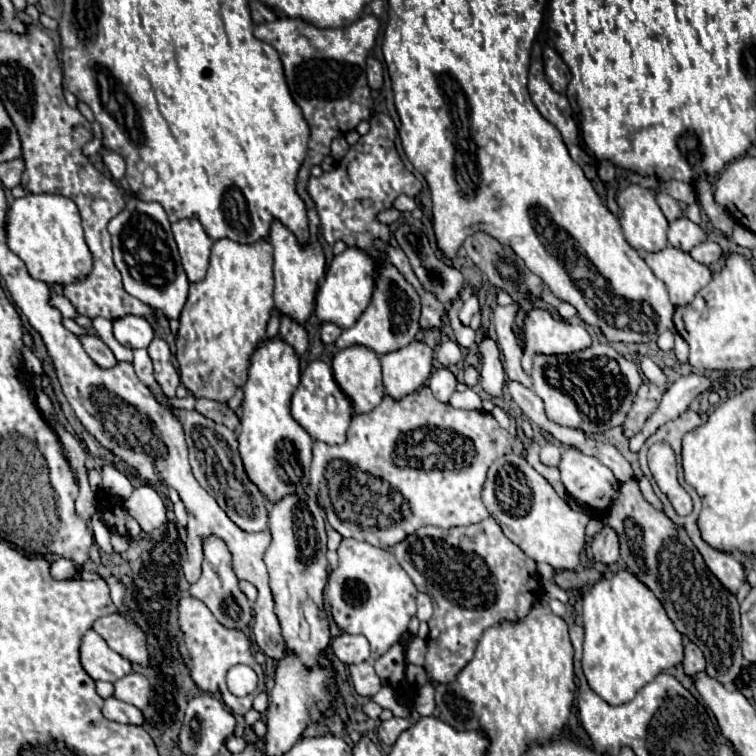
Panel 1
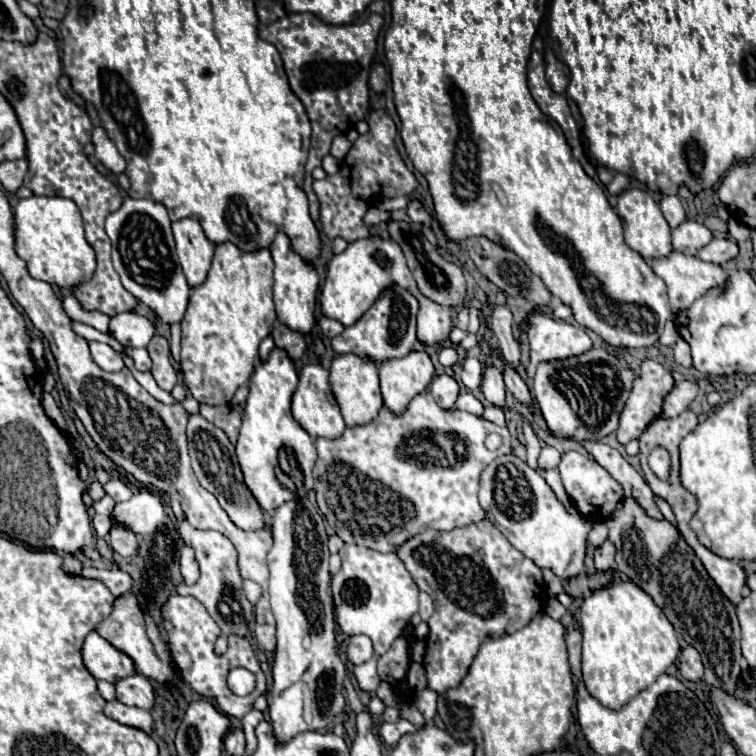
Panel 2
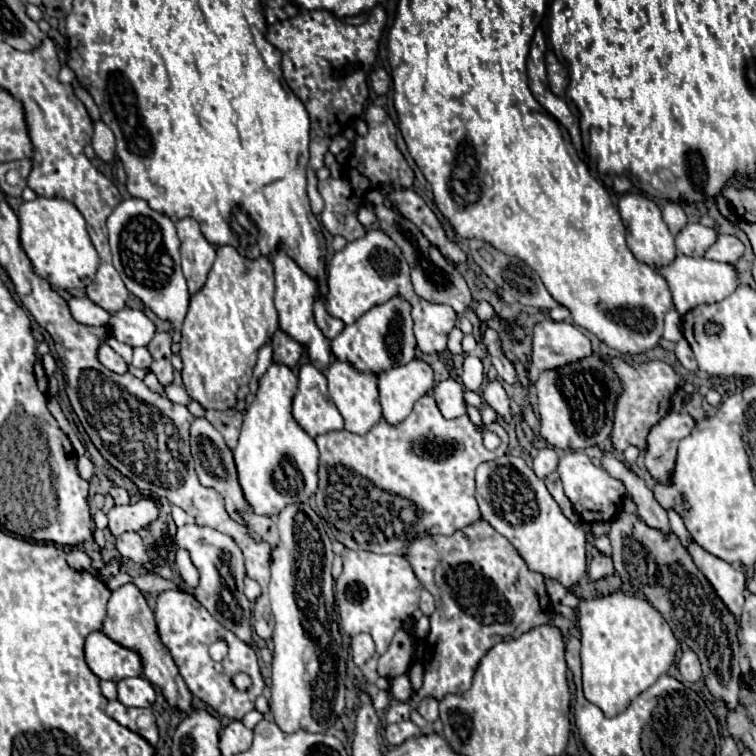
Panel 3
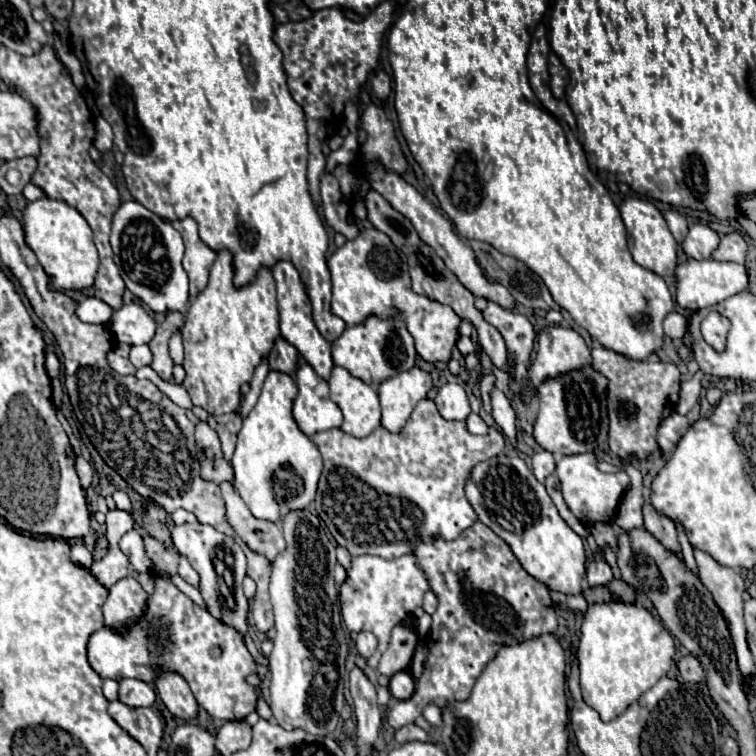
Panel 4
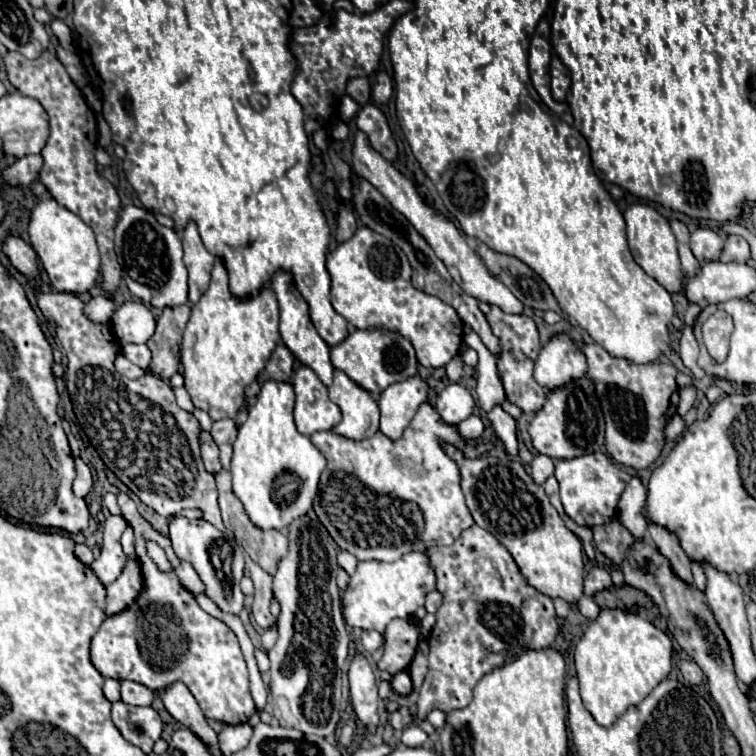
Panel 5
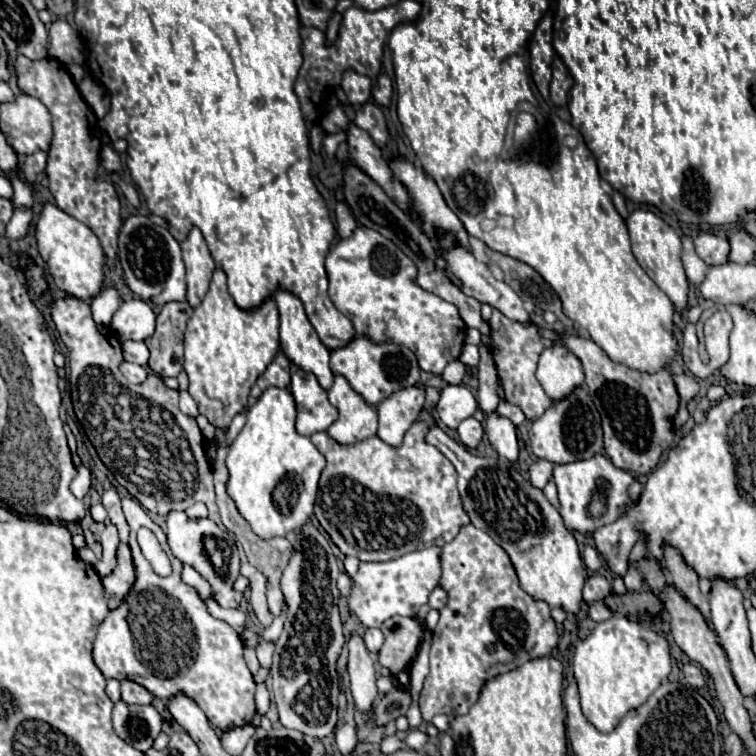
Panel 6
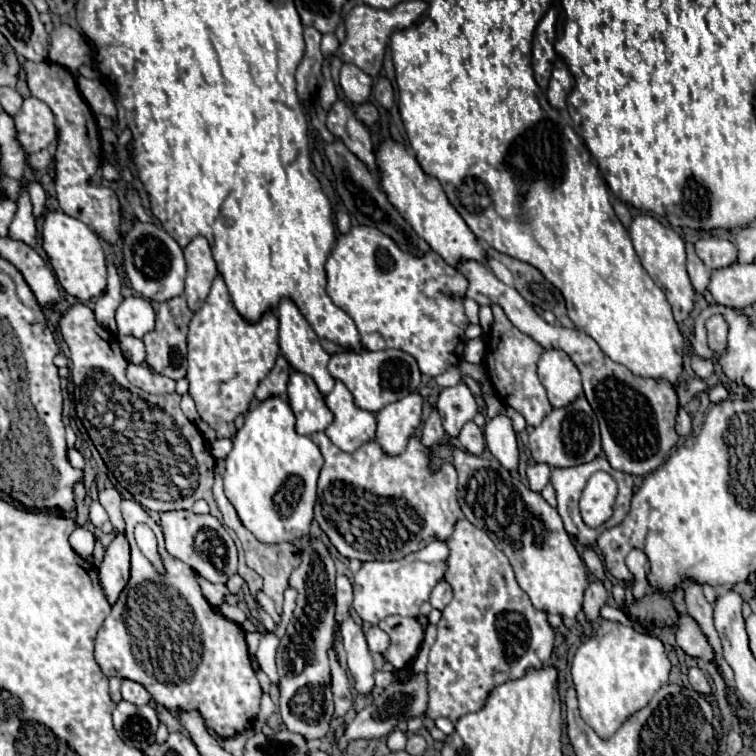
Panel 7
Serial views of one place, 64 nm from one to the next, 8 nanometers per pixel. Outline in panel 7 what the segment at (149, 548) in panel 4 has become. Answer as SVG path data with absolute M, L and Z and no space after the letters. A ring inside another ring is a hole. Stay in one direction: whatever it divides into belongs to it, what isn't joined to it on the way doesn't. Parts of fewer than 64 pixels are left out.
M122 500L122 516L126 520L126 538L132 550L132 576L118 602L112 606L110 616L98 630L94 652L98 666L108 678L116 676L144 684L150 696L172 714L190 708L198 710L204 716L206 726L222 738L250 728L258 714L262 688L250 666L244 630L212 610L194 580L194 570L168 554L162 528L138 502ZM138 522L144 522L154 530L158 552L168 570L166 576L154 572L152 564L136 548L134 526Z

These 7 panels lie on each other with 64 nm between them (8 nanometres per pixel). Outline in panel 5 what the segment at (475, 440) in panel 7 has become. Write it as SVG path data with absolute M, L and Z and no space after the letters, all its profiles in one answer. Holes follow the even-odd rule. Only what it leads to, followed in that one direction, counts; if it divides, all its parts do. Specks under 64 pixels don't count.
M472 414L470 418L466 418L464 422L458 424L458 430L460 430L460 434L462 434L466 440L476 440L476 438L482 436L484 424L482 424L482 420L480 420L478 416Z

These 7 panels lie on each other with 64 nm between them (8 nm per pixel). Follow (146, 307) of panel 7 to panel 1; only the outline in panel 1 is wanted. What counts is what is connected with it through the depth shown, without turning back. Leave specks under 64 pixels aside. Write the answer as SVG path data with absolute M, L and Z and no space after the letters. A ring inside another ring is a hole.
M124 316L114 322L114 338L128 348L148 348L154 338L150 322L142 316Z

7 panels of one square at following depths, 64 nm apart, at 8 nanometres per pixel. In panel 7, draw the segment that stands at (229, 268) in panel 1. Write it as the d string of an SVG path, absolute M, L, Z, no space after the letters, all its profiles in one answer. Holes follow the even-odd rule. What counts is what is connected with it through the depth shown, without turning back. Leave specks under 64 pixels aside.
M218 274L200 312L190 320L186 374L190 382L188 392L196 402L200 418L206 420L218 436L232 436L234 418L248 412L258 382L270 372L278 354L278 318L274 310L266 310L258 322L246 320L234 308L224 278Z

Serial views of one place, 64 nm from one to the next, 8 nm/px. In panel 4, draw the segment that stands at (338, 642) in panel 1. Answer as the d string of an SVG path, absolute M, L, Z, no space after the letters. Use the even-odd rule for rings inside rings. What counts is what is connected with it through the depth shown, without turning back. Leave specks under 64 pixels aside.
M360 632L360 634L356 636L354 644L356 644L358 654L360 654L364 660L368 660L368 658L374 654L378 642L376 642L376 636L372 636L372 632Z

